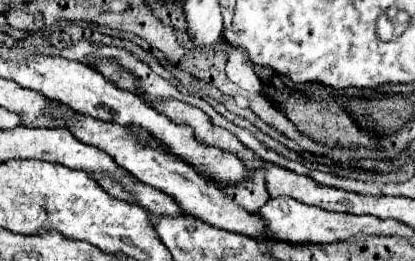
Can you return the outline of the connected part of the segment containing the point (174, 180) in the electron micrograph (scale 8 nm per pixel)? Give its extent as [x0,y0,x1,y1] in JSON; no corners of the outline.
[66,114,266,238]

